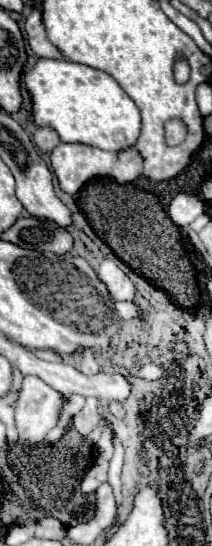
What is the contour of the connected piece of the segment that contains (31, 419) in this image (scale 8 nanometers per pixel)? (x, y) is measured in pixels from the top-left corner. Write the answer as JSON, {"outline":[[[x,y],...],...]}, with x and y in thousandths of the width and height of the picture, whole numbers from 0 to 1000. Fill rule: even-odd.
{"outline":[[[123,687],[75,742],[75,782],[94,808],[123,815],[208,808],[217,793],[274,775],[292,738],[292,720],[217,705],[189,690]]]}

